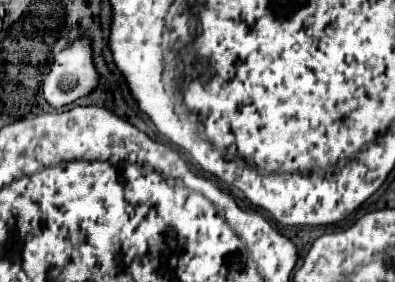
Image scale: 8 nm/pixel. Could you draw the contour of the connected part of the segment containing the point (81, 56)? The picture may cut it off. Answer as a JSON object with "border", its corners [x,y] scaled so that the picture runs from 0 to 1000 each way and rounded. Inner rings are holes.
{"border":[[[200,128],[185,142],[165,177],[139,191],[124,262],[109,291],[109,340],[134,383],[159,383],[170,369],[185,369],[190,355],[230,333],[251,305],[251,255],[235,227],[235,142],[225,128]]]}

